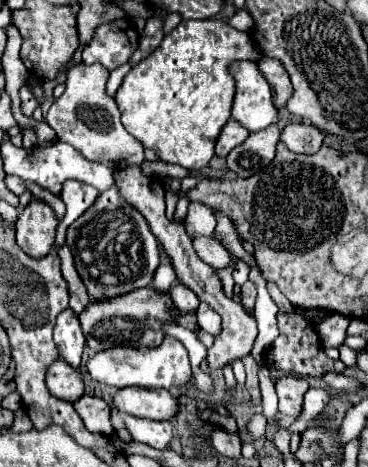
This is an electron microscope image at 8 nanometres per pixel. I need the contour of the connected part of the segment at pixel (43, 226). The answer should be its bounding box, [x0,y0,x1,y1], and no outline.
[17,200,59,258]

